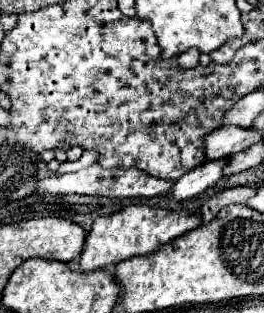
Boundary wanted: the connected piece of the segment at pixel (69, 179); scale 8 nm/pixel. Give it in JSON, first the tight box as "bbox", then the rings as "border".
{"bbox":[35,164,171,198],"border":[[[93,164],[79,172],[57,174],[37,182],[35,192],[41,194],[87,194],[87,196],[109,196],[109,198],[137,198],[137,196],[159,196],[171,188],[171,180],[159,180],[139,168],[113,168],[107,170],[101,164]]]}

